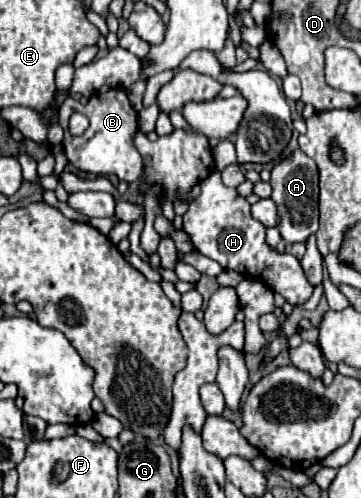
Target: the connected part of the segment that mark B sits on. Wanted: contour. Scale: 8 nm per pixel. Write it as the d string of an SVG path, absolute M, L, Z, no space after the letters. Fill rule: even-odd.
M109 89L107 93L97 93L89 99L87 105L75 101L73 97L67 97L65 103L59 107L57 115L59 125L65 131L63 139L63 151L71 165L75 165L79 171L95 173L95 175L117 175L119 181L133 183L143 175L143 157L133 147L133 133L137 131L137 113L131 107L127 93L123 89ZM79 111L89 119L89 129L81 137L73 137L67 129L69 117Z

